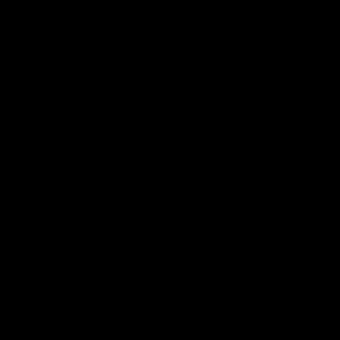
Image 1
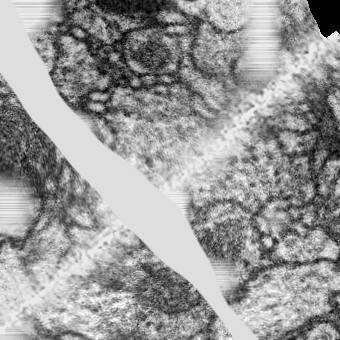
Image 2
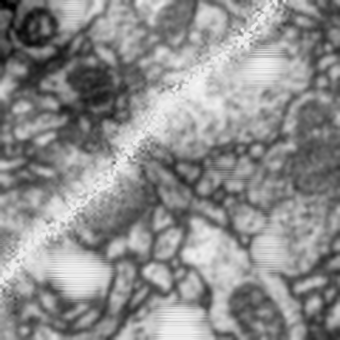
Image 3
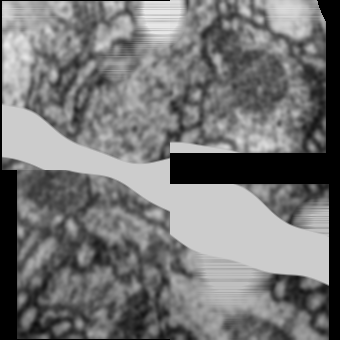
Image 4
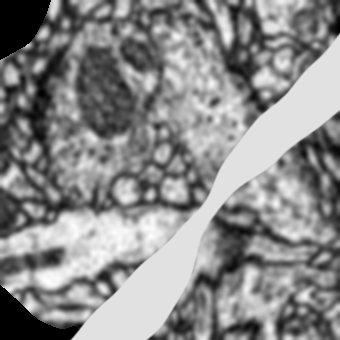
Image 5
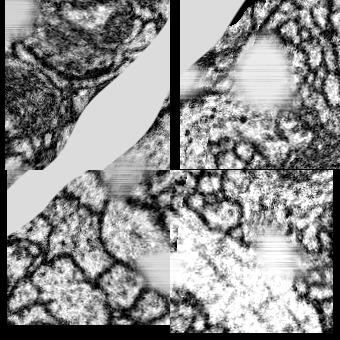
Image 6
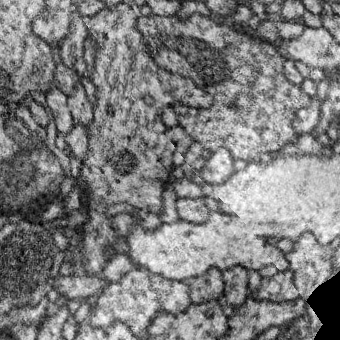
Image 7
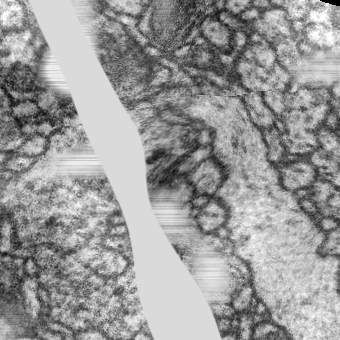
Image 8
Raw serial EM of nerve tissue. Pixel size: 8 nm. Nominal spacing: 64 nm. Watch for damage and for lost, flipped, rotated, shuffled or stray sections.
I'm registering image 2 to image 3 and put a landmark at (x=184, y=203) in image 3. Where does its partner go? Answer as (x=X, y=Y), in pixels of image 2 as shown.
(x=55, y=222)

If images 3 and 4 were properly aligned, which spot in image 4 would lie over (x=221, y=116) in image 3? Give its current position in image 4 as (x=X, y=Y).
(x=161, y=106)

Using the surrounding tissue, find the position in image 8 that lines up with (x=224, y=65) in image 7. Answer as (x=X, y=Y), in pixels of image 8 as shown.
(x=95, y=299)

